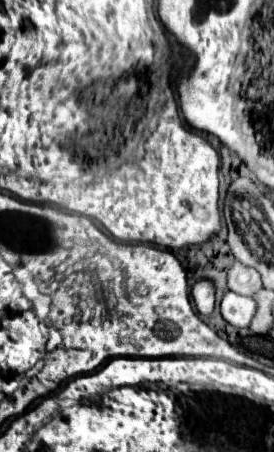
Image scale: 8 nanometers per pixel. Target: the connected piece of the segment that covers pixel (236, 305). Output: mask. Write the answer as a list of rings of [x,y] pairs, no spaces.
[[[227,292],[221,302],[223,318],[235,328],[249,328],[249,320],[253,320],[257,312],[257,302],[249,296]]]

